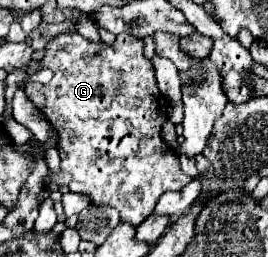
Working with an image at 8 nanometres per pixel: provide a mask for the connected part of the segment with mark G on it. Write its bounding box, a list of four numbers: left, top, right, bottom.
[24,33,190,227]

